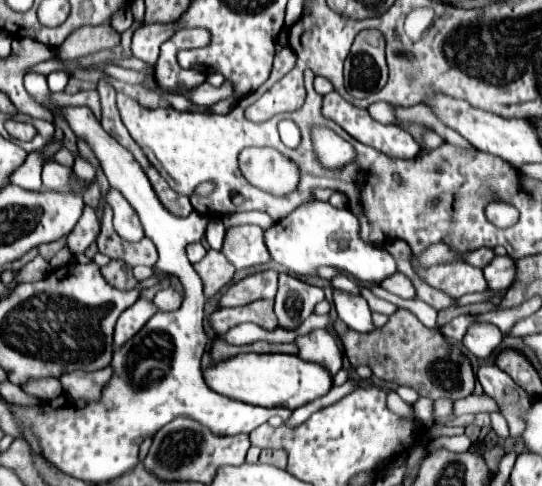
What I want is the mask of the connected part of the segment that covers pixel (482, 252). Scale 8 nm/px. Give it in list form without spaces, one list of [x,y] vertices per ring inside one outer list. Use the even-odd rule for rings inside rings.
[[[480,247],[474,253],[466,253],[466,261],[472,263],[472,265],[476,265],[476,267],[480,267],[480,269],[484,269],[486,265],[490,265],[490,261],[494,257],[496,257],[496,253],[490,247]]]

